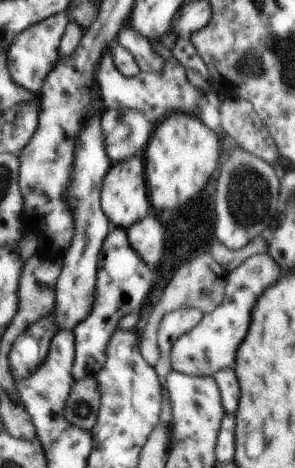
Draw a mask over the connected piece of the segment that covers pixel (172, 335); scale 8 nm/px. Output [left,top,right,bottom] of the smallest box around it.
[154,307,204,381]

